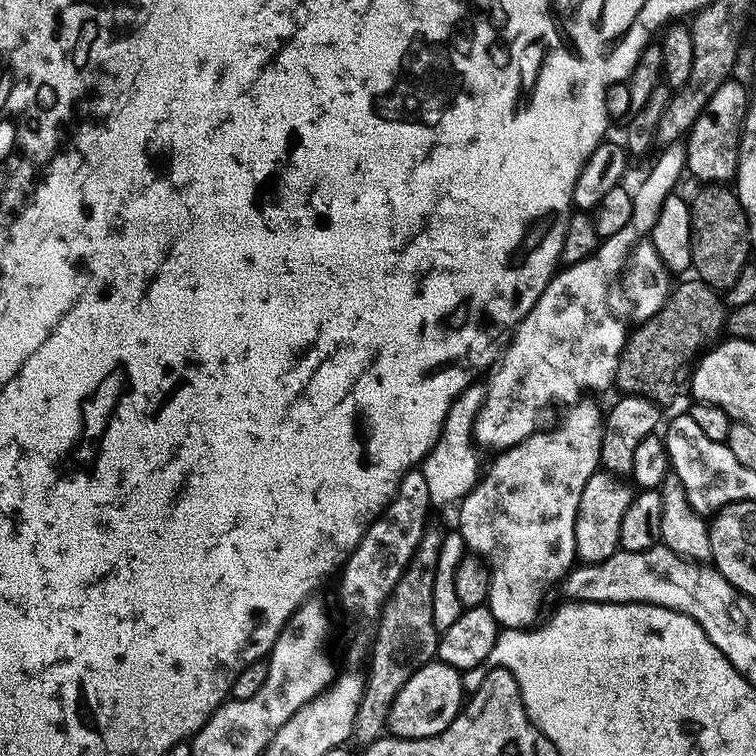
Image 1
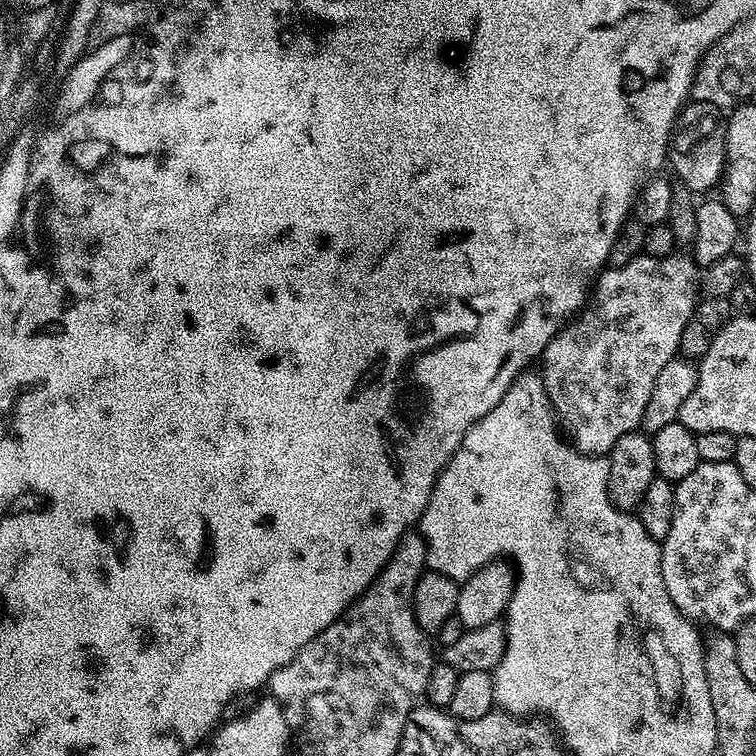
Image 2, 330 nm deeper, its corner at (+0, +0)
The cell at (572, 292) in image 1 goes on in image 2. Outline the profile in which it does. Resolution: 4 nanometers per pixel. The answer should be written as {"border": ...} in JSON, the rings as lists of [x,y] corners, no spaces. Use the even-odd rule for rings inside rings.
{"border":[[[641,254],[626,262],[626,266],[605,267],[596,277],[584,307],[547,344],[538,367],[551,411],[566,436],[568,431],[567,439],[577,452],[604,456],[611,452],[622,434],[639,429],[642,410],[646,408],[646,402],[650,402],[650,390],[654,390],[654,378],[658,378],[662,366],[679,353],[676,351],[681,351],[682,334],[698,308],[696,292],[698,296],[698,268],[688,254]]]}

